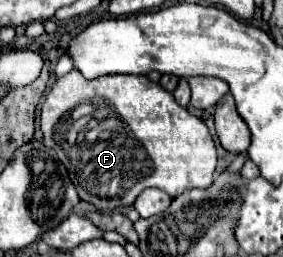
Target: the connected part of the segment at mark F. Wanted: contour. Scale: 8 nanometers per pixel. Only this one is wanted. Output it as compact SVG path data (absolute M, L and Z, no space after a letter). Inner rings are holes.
M77 69L59 77L41 107L41 131L47 147L55 149L59 161L67 167L69 177L81 197L99 211L113 211L121 205L131 207L141 191L157 187L171 197L185 189L209 189L217 167L217 149L207 125L183 109L175 97L149 77L97 77L85 79Z

